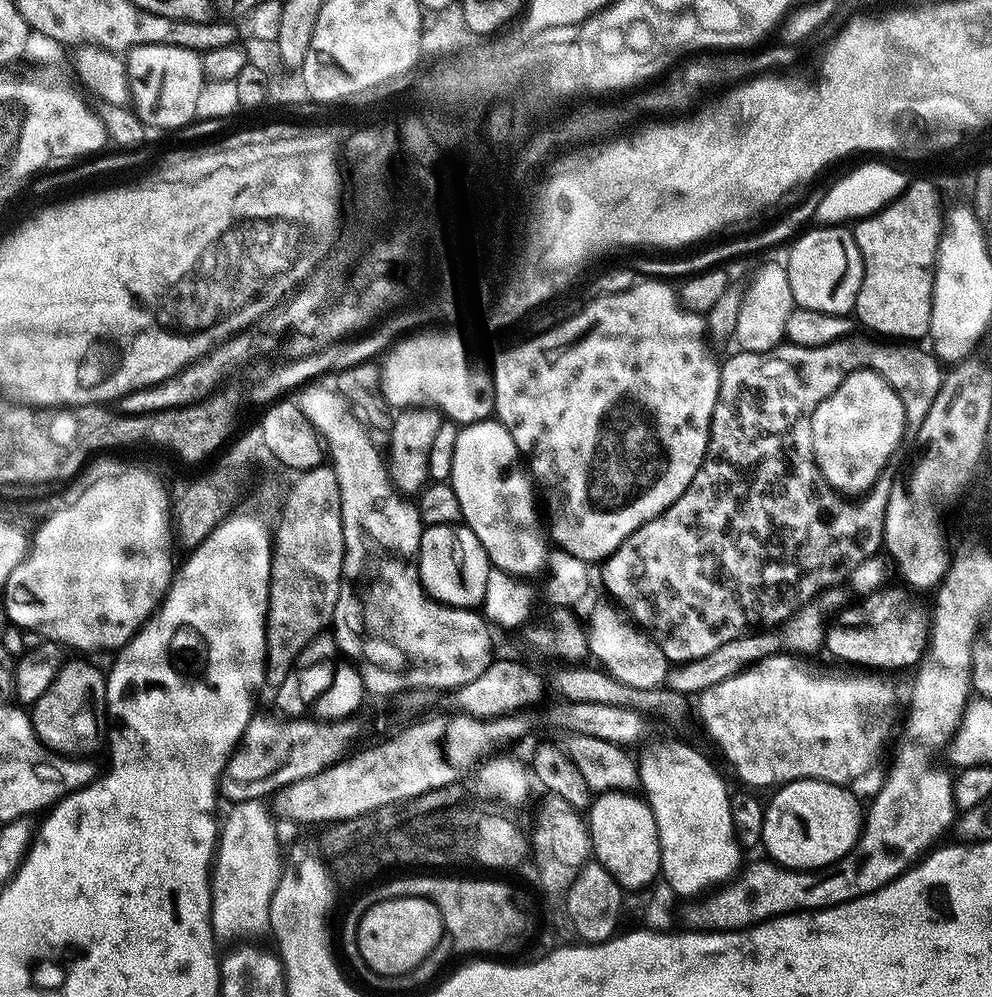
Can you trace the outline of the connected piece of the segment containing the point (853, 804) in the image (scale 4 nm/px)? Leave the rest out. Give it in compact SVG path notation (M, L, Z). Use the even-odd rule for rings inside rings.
M792 780L789 784L779 785L771 793L772 801L766 804L764 825L762 826L762 848L767 855L781 868L825 868L828 864L840 860L850 852L860 838L862 827L862 804L856 801L856 796L845 785L831 784L821 780Z

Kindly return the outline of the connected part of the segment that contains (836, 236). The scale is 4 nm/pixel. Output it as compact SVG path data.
M848 226L815 227L801 231L790 244L786 267L792 299L798 308L847 317L855 309L864 273L856 237Z

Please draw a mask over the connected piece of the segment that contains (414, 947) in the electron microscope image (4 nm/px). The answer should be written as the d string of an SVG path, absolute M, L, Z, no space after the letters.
M417 896L394 898L370 906L362 914L357 930L358 949L366 965L382 976L404 976L414 970L438 946L441 936L445 935L444 923L438 906L434 902Z

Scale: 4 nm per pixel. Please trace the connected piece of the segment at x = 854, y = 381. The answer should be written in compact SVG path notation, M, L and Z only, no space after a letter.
M871 368L856 369L817 406L813 417L816 465L841 495L865 495L881 479L886 464L906 434L905 410L897 392Z

